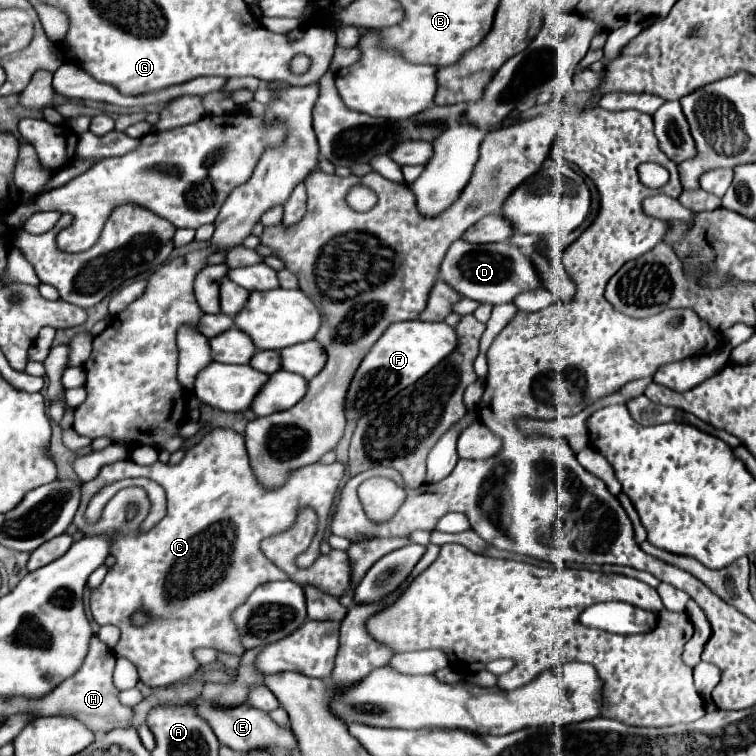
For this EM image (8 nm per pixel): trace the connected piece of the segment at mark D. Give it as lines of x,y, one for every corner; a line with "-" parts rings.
464,239
454,241
442,261
440,279
444,279
450,287
460,291
462,297
476,299
480,303
490,303
490,305
510,303
510,301
514,301
516,295
542,287
542,281
530,261
530,257
520,247
516,247
508,241
486,243
486,245
468,243

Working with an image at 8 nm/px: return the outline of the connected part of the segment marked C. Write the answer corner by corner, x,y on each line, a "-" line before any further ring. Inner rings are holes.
212,429
196,447
186,451
186,457
178,465
164,465
156,461
150,467
138,467
130,459
106,465
96,479
82,485
82,501
76,511
74,525
80,531
84,531
86,536
102,533
115,535
112,539
112,555
116,557
116,565
110,569
110,573
106,573
102,585
92,589
90,593
90,611
92,611
94,621
98,625
116,625
122,633
118,645
114,647
114,657
124,657
132,661
138,669
140,681
148,687
166,687
166,685
172,685
172,683
178,683
196,675
202,669
200,663
192,655
194,649
198,647
214,647
222,653
240,657
244,653
244,647
240,643
240,631
236,623
232,621
234,609
240,607
258,585
268,583
268,581
288,579
284,571
280,571
274,563
268,563
268,559
264,559
262,551
258,549
262,539
285,531
293,524
290,521
291,524
282,523
280,526
280,519
296,519
302,507
306,507
308,503
318,503
318,533
312,541
315,547
309,547
296,559
296,564
301,568
312,565
320,555
320,544
324,539
326,525
328,525
328,513
334,503
342,477
344,477
344,465
340,461
334,461
330,465
314,463
292,473
284,487
276,491
262,489
260,483
256,483
256,477
252,475
248,453
244,447
244,437
232,429
-
126,477
148,477
164,487
166,499
168,499
168,513
164,515
164,519
150,531
140,531
140,525
148,515
150,503
148,503
144,489
130,487
130,489
118,491
106,503
98,522
88,523
84,517
84,511
92,495
98,491
98,487
104,487
108,483
114,483
-
130,505
134,505
138,513
132,521
126,521
126,511
-
136,611
142,611
150,617
146,625
138,627
132,623
132,615

